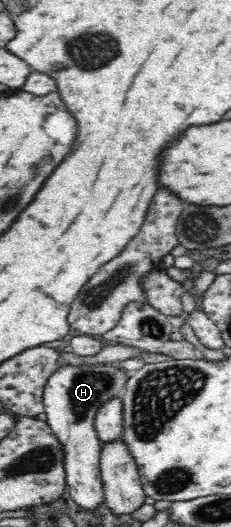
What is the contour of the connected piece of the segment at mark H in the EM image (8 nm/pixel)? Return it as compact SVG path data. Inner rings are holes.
M116 364L60 365L44 385L42 401L46 422L64 454L65 488L75 503L86 511L95 511L104 501L100 467L102 446L94 421L104 404L112 398L122 398L129 377L130 374Z

